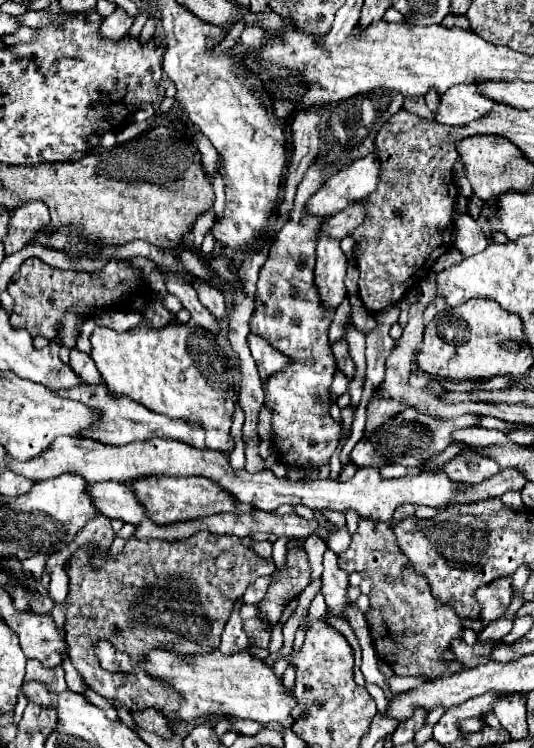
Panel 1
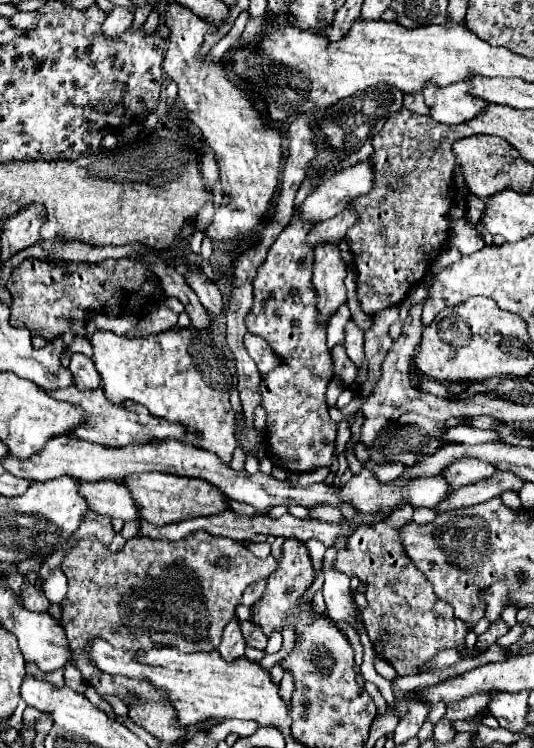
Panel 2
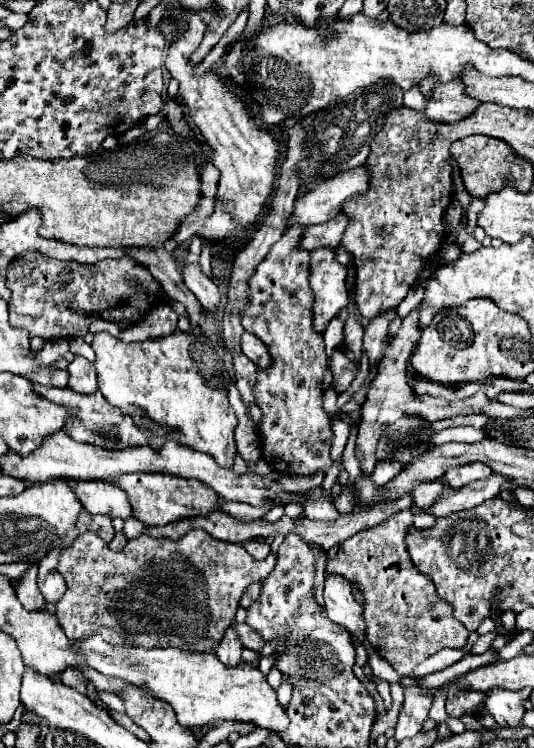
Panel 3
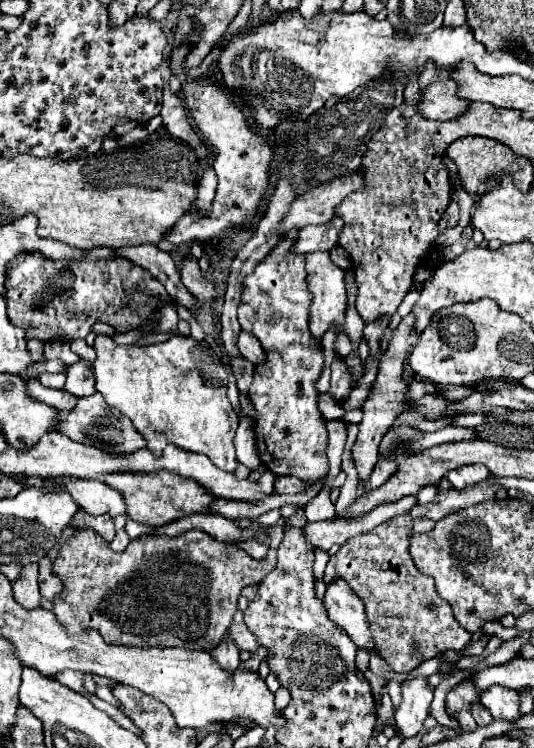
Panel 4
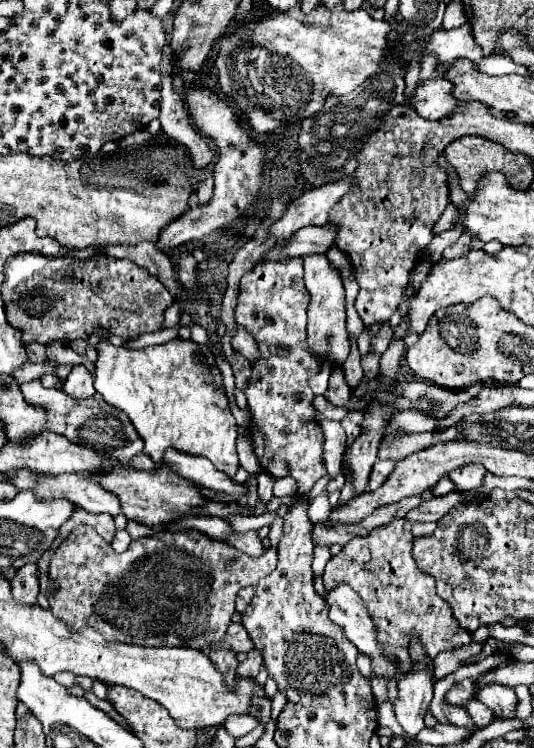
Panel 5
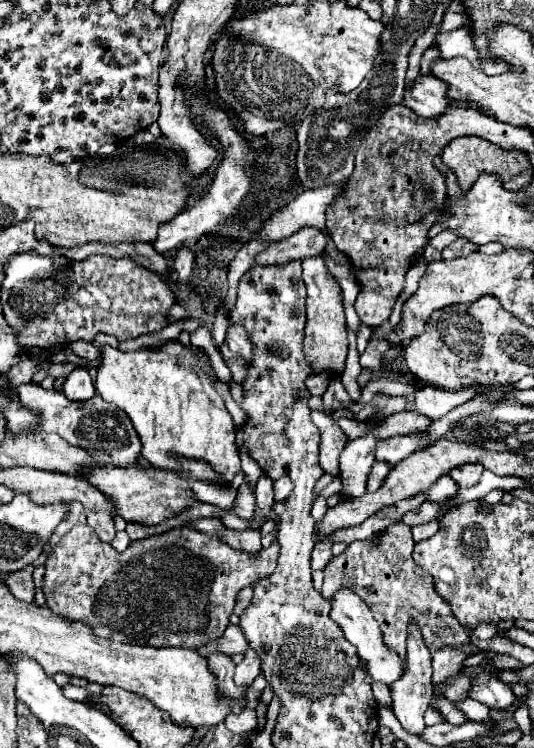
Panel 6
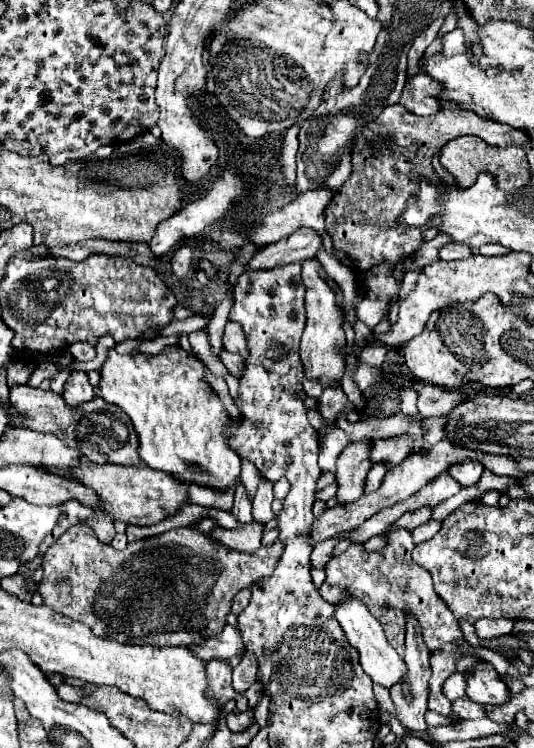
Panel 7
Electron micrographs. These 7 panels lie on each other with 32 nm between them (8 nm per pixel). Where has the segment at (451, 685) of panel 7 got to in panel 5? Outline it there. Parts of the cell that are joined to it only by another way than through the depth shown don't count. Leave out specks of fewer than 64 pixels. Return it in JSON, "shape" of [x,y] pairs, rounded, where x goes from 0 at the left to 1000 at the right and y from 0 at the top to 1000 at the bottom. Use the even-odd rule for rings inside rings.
{"shape":[[[865,909],[865,912],[850,914],[850,917],[835,925],[835,936],[839,936],[843,941],[850,941],[850,944],[861,944],[861,941],[884,936],[884,933],[888,933],[888,914],[884,914],[884,909]]]}

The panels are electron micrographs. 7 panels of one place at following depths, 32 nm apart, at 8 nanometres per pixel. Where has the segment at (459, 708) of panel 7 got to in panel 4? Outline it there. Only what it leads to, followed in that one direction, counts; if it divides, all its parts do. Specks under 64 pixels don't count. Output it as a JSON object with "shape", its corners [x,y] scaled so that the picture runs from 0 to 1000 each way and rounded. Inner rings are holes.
{"shape":[[[888,941],[888,947],[880,947],[880,952],[884,952],[884,957],[888,957],[888,963],[891,963],[895,971],[914,971],[925,963],[921,955],[914,952],[914,947],[906,947],[903,941]]]}

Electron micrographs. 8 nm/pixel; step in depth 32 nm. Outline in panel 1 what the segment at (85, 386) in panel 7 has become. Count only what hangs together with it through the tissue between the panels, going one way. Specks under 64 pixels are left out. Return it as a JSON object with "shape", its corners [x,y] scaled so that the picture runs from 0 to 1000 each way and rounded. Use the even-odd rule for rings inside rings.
{"shape":[[[135,468],[131,471],[131,492],[142,497],[142,503],[150,503],[150,508],[157,508],[157,513],[172,516],[172,513],[187,513],[187,497],[176,489],[176,481],[150,471],[150,468]]]}

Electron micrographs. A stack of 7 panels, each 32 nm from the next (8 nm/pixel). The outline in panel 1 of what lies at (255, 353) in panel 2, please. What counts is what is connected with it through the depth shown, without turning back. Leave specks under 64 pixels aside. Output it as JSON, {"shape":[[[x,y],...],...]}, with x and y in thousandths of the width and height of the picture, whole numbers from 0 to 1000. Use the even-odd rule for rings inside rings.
{"shape":[[[464,447],[464,465],[472,471],[472,479],[479,481],[491,508],[498,508],[509,497],[521,497],[539,487],[539,479],[532,473],[524,476],[524,471],[517,471],[494,452],[479,447]]]}

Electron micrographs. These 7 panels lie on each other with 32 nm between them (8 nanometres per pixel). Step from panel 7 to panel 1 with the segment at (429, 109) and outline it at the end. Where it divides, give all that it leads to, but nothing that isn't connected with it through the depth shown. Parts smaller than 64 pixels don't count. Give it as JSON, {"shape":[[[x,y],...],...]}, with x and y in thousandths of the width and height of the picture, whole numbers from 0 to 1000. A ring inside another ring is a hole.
{"shape":[[[858,112],[854,118],[843,118],[831,123],[831,128],[820,128],[820,147],[816,147],[816,163],[839,166],[839,168],[865,168],[880,166],[884,160],[895,160],[910,155],[925,134],[903,128],[891,123],[888,112]]]}

